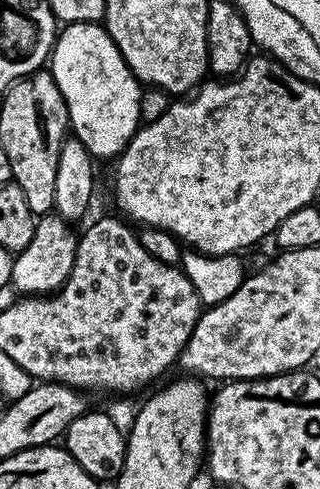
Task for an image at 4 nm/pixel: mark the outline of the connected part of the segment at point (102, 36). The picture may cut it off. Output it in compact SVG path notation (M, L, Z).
M71 22L59 29L48 69L66 101L69 129L95 160L117 159L140 125L140 83L110 35L97 22Z

